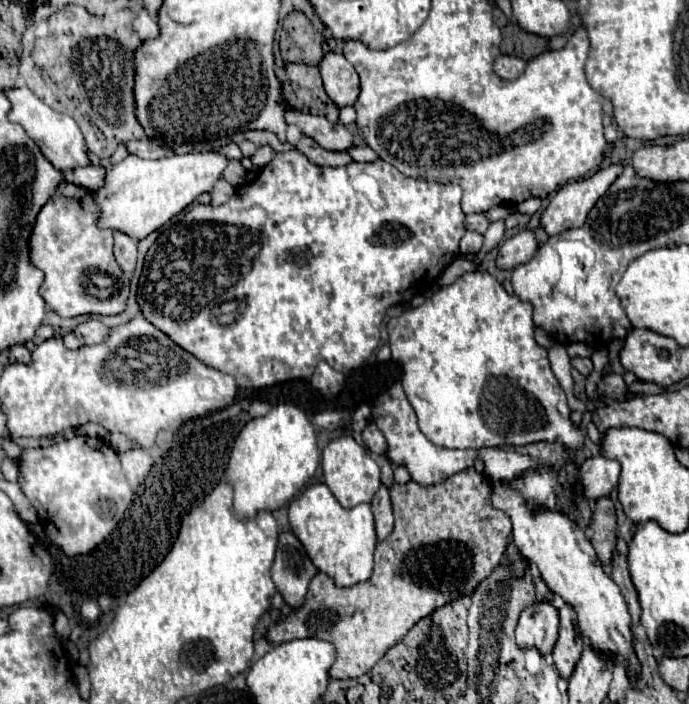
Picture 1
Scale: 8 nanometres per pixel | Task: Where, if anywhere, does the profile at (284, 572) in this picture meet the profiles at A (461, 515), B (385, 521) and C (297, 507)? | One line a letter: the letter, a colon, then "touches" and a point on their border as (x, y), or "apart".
A: touches (306, 591)
B: apart
C: touches (304, 550)

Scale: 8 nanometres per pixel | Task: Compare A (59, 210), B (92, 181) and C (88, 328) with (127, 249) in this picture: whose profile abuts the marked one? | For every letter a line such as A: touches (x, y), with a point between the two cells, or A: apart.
A: touches (115, 256)
B: apart
C: apart

